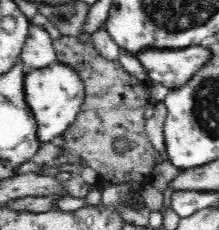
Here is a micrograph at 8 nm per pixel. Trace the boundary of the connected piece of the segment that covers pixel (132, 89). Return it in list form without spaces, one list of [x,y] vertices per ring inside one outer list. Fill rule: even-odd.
[[[61,35],[53,39],[58,63],[67,65],[78,72],[84,85],[84,98],[75,121],[63,134],[65,155],[79,157],[85,165],[93,168],[105,181],[117,184],[129,180],[143,181],[150,177],[155,167],[155,148],[146,135],[145,111],[153,99],[147,87],[136,76],[130,75],[119,62],[105,59],[92,41],[81,41],[77,36]],[[123,137],[129,143],[129,150],[123,155],[113,152],[113,141]]]

